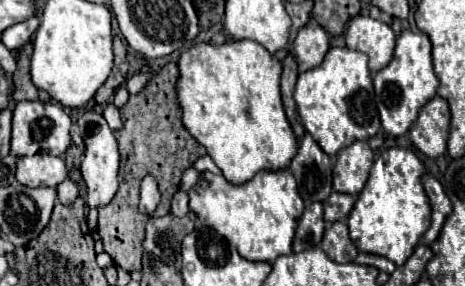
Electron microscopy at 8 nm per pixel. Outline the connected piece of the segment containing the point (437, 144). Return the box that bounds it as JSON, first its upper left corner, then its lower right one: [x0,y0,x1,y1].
[409,96,449,158]

